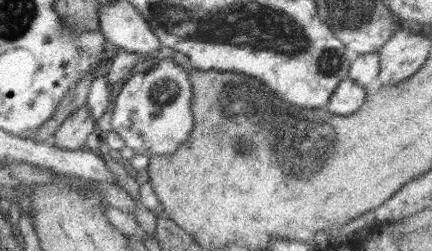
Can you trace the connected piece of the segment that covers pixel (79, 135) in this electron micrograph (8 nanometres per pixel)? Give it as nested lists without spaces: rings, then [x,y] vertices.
[[[87,103],[79,107],[75,113],[69,115],[61,123],[54,135],[53,146],[67,150],[81,150],[86,148],[89,134],[95,129],[96,120],[91,117]]]

